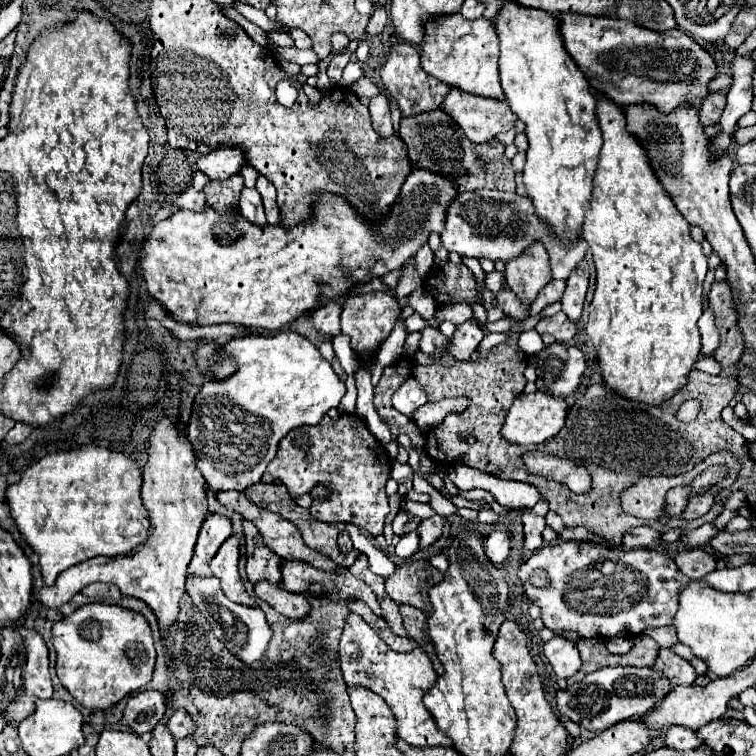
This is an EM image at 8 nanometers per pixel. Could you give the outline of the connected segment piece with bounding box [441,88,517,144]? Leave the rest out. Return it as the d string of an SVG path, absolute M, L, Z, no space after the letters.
M451 88L445 96L441 110L449 114L465 132L465 136L475 142L489 142L501 132L513 128L517 116L511 112L507 100L479 98L459 88Z

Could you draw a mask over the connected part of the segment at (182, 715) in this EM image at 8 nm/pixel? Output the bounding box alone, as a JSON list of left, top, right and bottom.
[165,710,193,740]

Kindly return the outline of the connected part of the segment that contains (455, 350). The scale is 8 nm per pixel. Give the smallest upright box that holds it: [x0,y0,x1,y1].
[445,318,479,362]

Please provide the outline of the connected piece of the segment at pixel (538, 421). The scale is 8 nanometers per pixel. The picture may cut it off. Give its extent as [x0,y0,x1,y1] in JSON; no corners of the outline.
[501,390,567,446]

